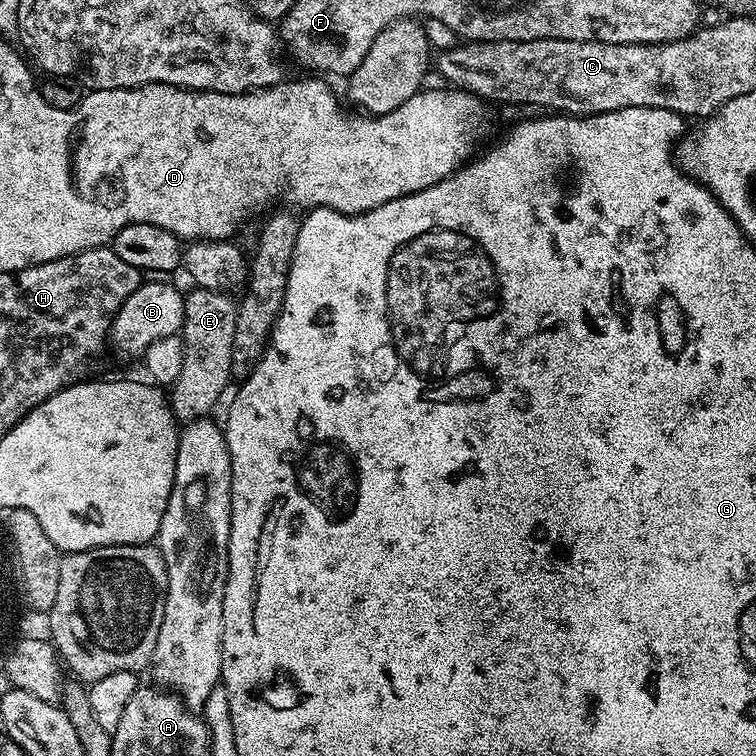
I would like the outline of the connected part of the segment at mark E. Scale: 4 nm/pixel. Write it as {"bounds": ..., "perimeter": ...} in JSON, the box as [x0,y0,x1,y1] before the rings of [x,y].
{"bounds":[170,287,237,422],"perimeter":[[[193,287],[184,298],[184,326],[182,339],[182,374],[170,386],[170,403],[177,421],[191,422],[209,415],[208,412],[220,400],[224,387],[231,377],[231,343],[234,341],[235,316],[237,301],[231,300],[228,292],[212,292],[208,288]]]}

